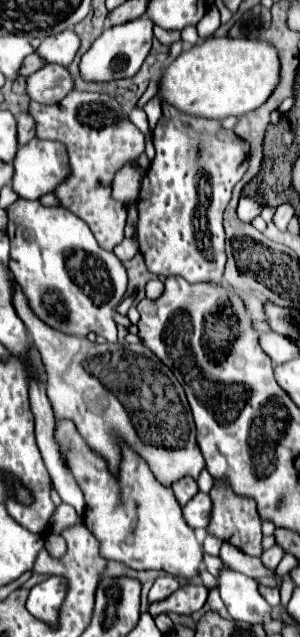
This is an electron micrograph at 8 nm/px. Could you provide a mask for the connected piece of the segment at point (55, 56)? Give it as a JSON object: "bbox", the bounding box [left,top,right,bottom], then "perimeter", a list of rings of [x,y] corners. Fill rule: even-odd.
{"bbox":[36,31,80,67],"perimeter":[[[64,31],[64,33],[58,33],[58,35],[52,35],[52,37],[46,37],[42,39],[42,43],[38,45],[36,53],[46,61],[46,63],[58,63],[58,65],[64,65],[68,67],[76,55],[80,47],[80,39],[74,31]]]}

